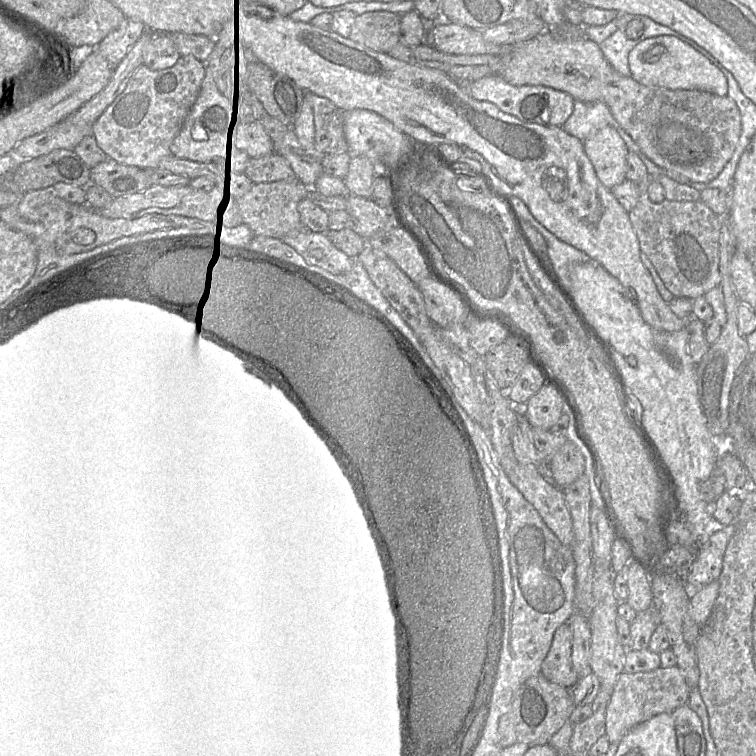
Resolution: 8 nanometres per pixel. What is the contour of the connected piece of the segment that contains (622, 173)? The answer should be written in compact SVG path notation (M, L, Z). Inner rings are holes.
M605 126L583 142L587 157L600 182L609 190L626 179L629 153L625 141L612 126Z

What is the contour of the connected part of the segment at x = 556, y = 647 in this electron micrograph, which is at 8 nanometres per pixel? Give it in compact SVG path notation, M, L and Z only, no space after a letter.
M567 622L556 631L550 650L542 663L541 673L549 681L572 689L579 677L572 665L573 631Z

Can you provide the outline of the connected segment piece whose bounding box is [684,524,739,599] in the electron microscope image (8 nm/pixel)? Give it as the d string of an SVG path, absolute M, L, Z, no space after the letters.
M733 524L719 527L702 543L700 551L690 562L690 572L684 579L689 599L709 583L718 580L727 545L738 527L739 525Z

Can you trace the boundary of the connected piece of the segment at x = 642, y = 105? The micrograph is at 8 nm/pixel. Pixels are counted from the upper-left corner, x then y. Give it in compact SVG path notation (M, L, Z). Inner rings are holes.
M542 32L536 37L524 41L522 43L514 44L513 46L506 48L504 53L499 54L502 57L502 70L500 70L499 75L511 85L523 86L546 86L559 91L563 91L571 95L574 100L581 102L603 102L605 103L615 120L618 122L620 127L622 127L635 141L635 143L640 147L641 151L657 166L667 169L672 172L676 172L684 177L689 178L695 182L707 183L715 179L723 170L725 165L728 163L733 155L733 152L737 146L739 136L741 133L741 115L739 108L736 103L726 96L718 96L703 90L670 90L659 87L645 86L637 81L635 81L631 76L623 76L616 72L608 63L604 57L599 44L592 42L586 38L576 41L559 41L553 38L550 34Z

